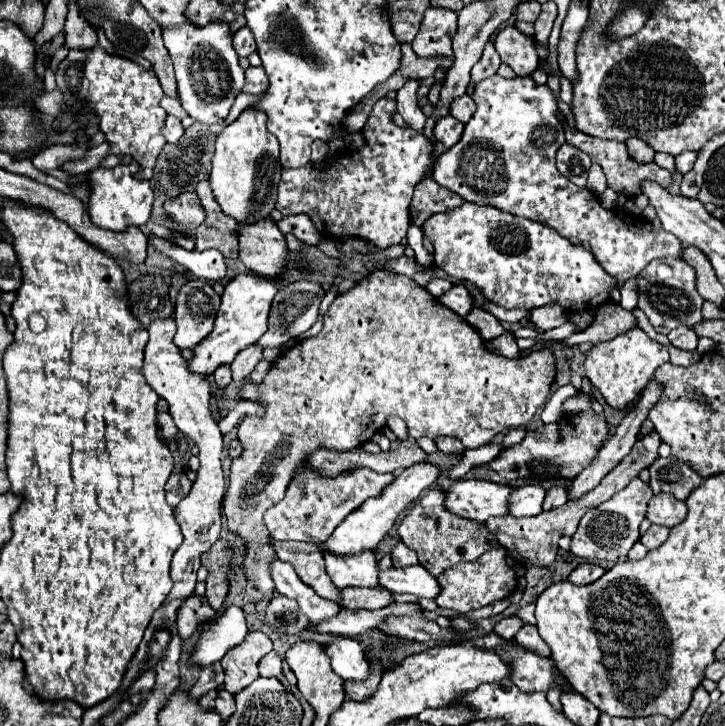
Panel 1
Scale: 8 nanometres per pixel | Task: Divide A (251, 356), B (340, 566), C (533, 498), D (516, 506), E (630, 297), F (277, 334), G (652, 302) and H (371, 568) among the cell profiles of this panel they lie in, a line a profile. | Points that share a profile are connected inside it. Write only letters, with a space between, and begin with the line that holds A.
A
B H
C D
E
F
G

